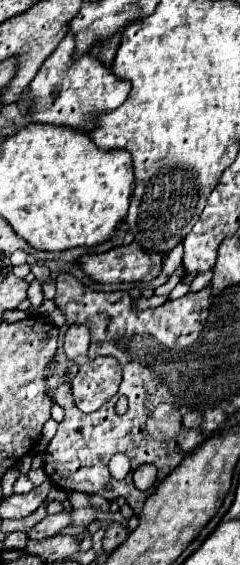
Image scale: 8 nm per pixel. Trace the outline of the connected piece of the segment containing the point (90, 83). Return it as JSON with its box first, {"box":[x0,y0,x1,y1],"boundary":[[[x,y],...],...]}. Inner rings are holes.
{"box":[21,34,131,132],"boundary":[[[67,34],[53,50],[53,54],[43,62],[41,70],[29,84],[33,108],[29,114],[21,114],[21,126],[31,122],[43,122],[89,132],[95,128],[95,114],[119,108],[127,100],[129,90],[131,90],[129,80],[117,78],[97,58],[89,54],[75,58],[75,36]]]}

